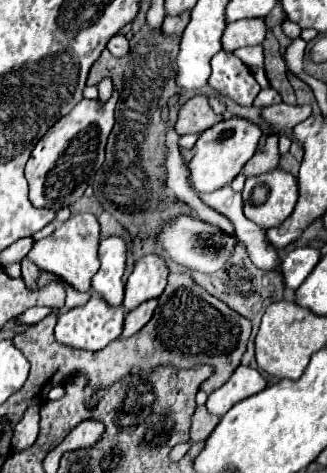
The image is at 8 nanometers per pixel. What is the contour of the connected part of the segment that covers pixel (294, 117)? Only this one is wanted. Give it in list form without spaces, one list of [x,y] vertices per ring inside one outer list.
[[[273,104],[267,106],[263,110],[263,118],[275,128],[275,130],[283,130],[283,128],[293,128],[299,122],[303,122],[305,118],[311,116],[311,106],[289,106],[289,104]]]

